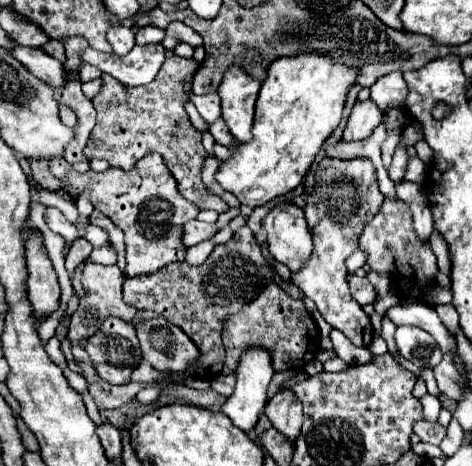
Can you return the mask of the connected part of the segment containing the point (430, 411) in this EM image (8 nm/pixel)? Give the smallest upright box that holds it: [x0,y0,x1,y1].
[420,395,442,421]

